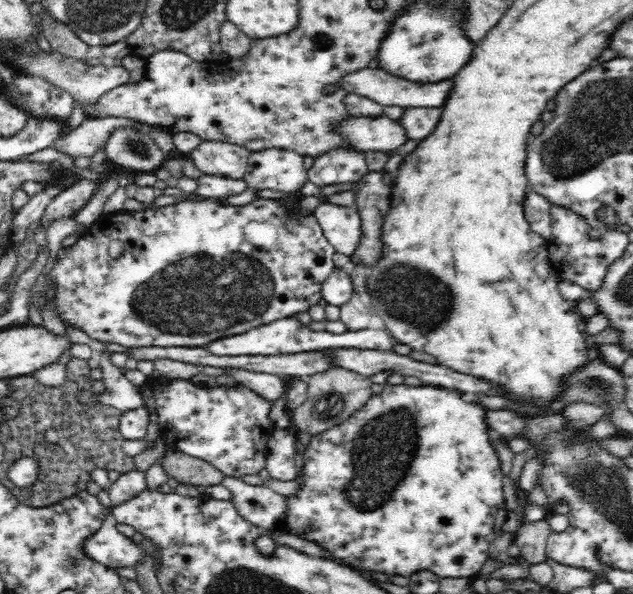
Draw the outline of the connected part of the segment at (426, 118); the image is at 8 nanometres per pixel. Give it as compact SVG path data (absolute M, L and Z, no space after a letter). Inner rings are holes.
M436 107L406 108L398 121L405 130L406 139L420 141L434 131L441 114L442 109Z

